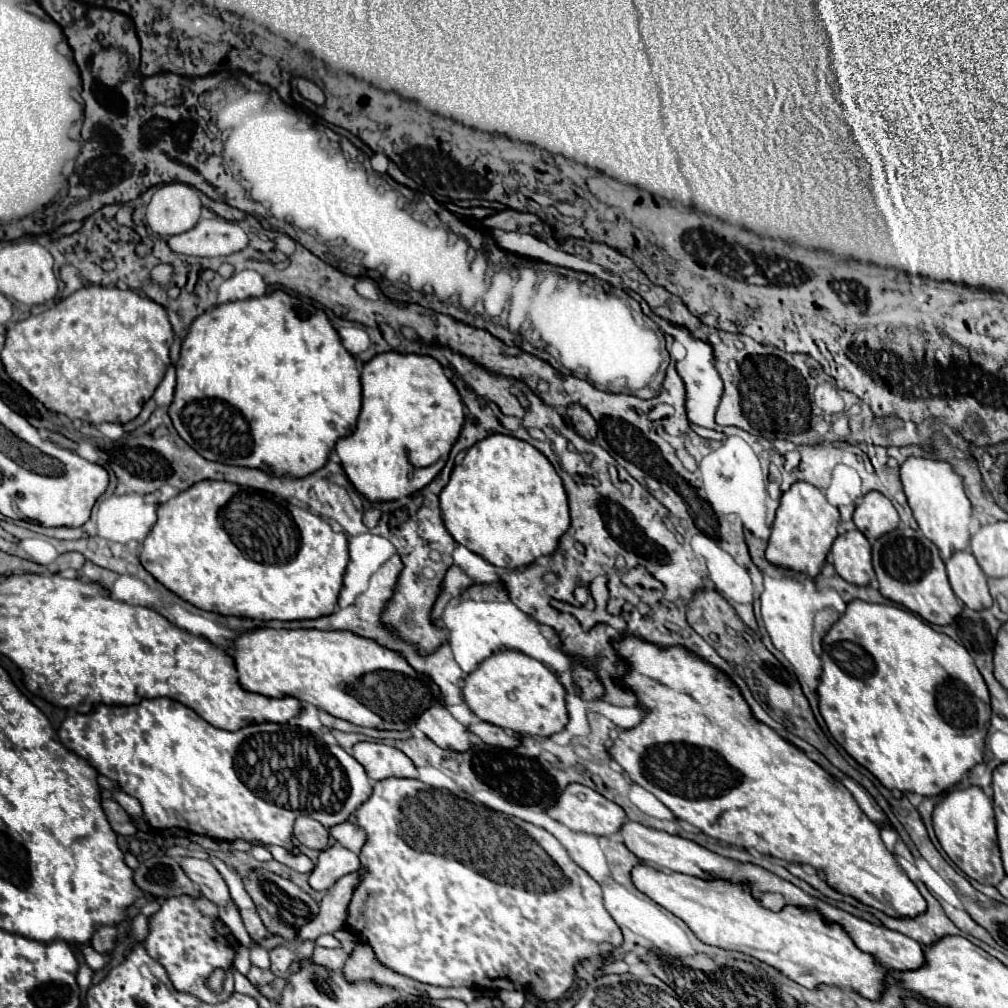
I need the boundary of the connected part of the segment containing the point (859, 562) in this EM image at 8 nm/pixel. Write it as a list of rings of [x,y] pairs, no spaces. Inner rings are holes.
[[[858,530],[840,534],[834,540],[830,560],[836,568],[836,574],[842,576],[850,584],[868,586],[872,582],[872,578],[876,576],[874,568],[872,568],[870,542]]]

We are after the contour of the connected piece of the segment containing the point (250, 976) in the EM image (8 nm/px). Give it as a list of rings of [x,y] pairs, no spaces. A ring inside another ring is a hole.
[[[256,966],[251,967],[246,977],[253,985],[265,985],[275,980],[275,976],[269,969]]]

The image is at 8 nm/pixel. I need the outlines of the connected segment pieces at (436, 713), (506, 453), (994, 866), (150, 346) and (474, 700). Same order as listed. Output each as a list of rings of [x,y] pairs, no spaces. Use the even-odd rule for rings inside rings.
[[[432,706],[424,710],[416,720],[416,726],[440,748],[464,752],[472,746],[472,734],[466,730],[466,726],[456,722],[444,706]]]
[[[492,434],[466,452],[466,458],[452,470],[450,482],[440,494],[440,508],[444,514],[444,526],[452,538],[498,568],[518,570],[526,568],[540,556],[554,554],[562,534],[570,528],[566,490],[548,458],[528,442],[504,434]]]
[[[970,786],[966,790],[948,792],[934,808],[934,832],[948,858],[972,880],[980,884],[998,886],[1000,880],[1006,876],[996,840],[994,806],[992,800],[980,788]]]
[[[86,286],[60,300],[60,304],[22,320],[8,330],[2,362],[6,374],[48,410],[96,426],[104,422],[126,424],[142,412],[144,402],[152,398],[162,382],[166,366],[170,364],[168,352],[172,342],[174,330],[160,304],[136,296],[132,290]]]
[[[502,650],[486,658],[472,674],[464,680],[464,700],[468,708],[484,722],[494,724],[504,730],[512,730],[520,736],[542,736],[550,738],[562,732],[568,724],[566,710],[566,690],[540,660],[516,652]]]

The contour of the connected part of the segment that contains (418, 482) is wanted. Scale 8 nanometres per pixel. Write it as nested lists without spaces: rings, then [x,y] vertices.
[[[384,352],[376,354],[362,368],[362,410],[358,424],[350,436],[336,442],[336,452],[348,480],[368,502],[400,500],[422,490],[442,472],[448,454],[460,436],[462,424],[464,404],[460,394],[434,358]]]

